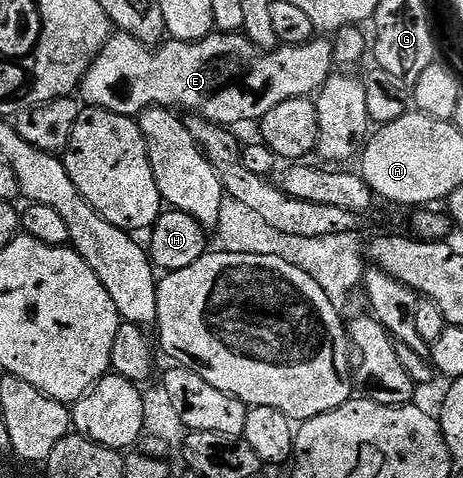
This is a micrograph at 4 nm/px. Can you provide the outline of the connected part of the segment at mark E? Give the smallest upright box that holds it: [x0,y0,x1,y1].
[81,31,333,126]

